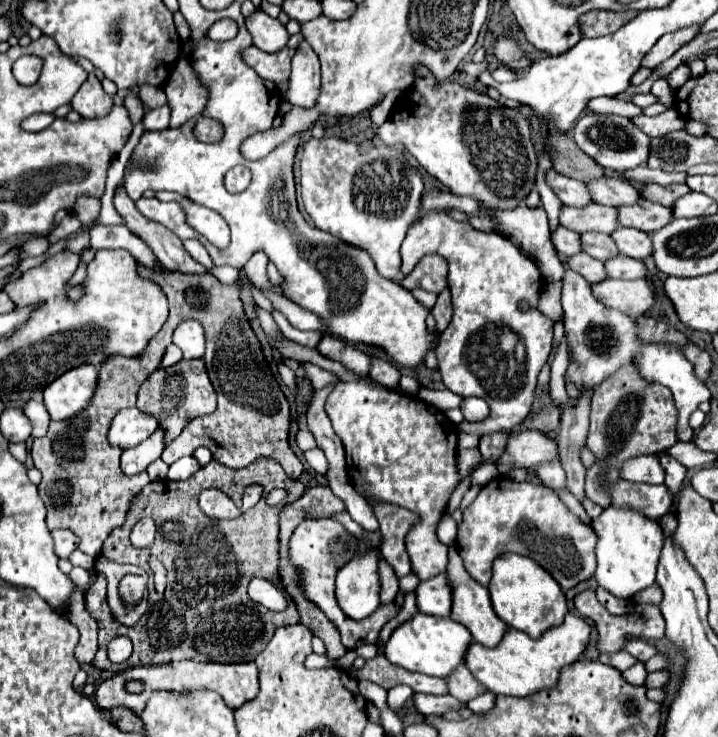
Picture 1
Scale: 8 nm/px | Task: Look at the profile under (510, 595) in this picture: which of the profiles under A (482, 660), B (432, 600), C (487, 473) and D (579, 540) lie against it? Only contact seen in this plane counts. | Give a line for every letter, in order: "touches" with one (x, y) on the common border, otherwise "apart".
A: touches (542, 633)
B: apart
C: apart
D: touches (531, 559)

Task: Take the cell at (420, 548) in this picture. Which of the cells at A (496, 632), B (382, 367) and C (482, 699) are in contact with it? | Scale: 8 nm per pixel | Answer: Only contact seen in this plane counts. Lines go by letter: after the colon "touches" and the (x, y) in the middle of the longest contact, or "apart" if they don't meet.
A: touches (447, 558)
B: touches (380, 384)
C: apart

